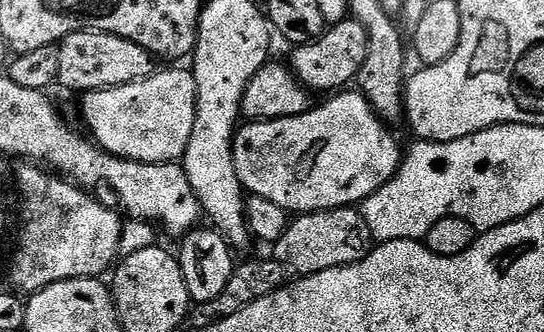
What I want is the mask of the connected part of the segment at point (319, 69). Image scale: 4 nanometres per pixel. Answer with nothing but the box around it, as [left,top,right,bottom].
[292,18,367,94]

